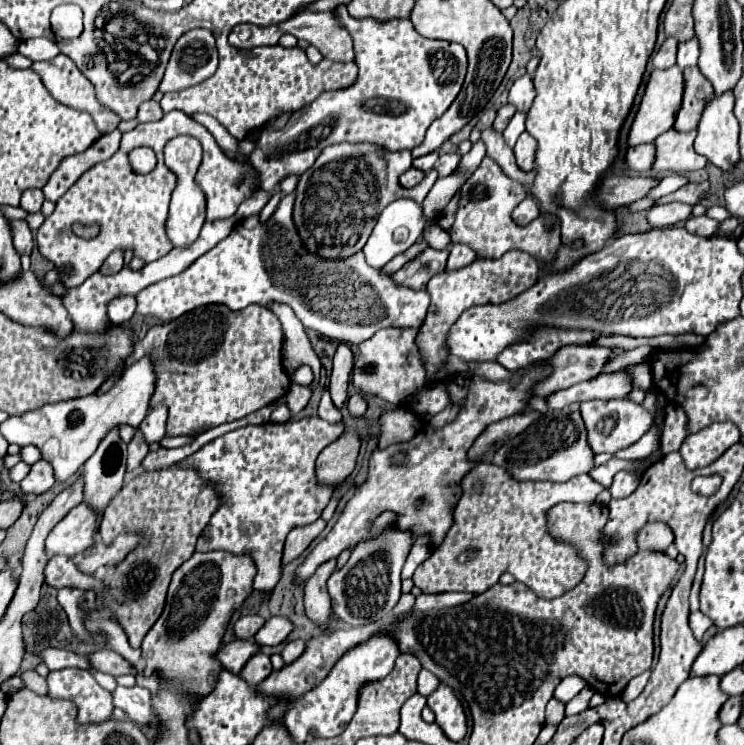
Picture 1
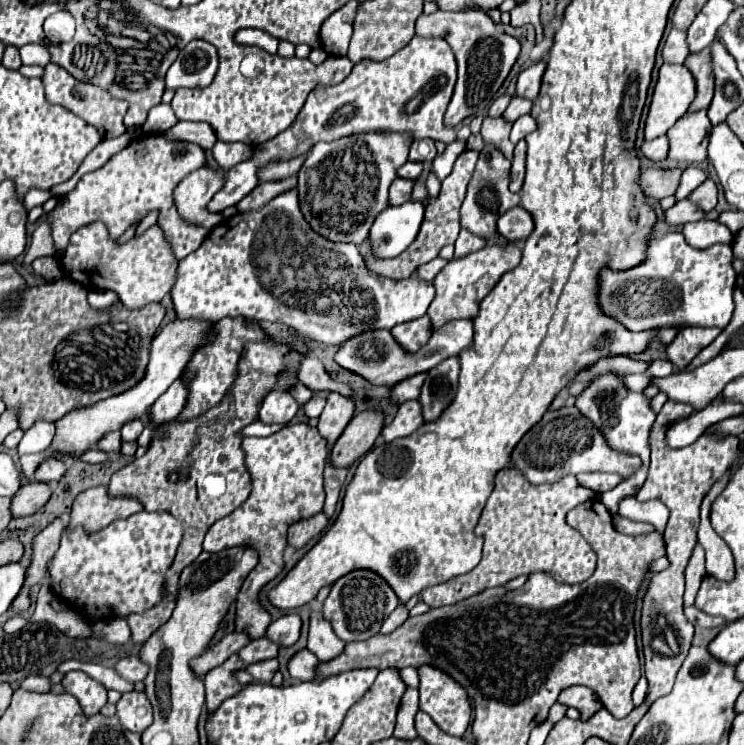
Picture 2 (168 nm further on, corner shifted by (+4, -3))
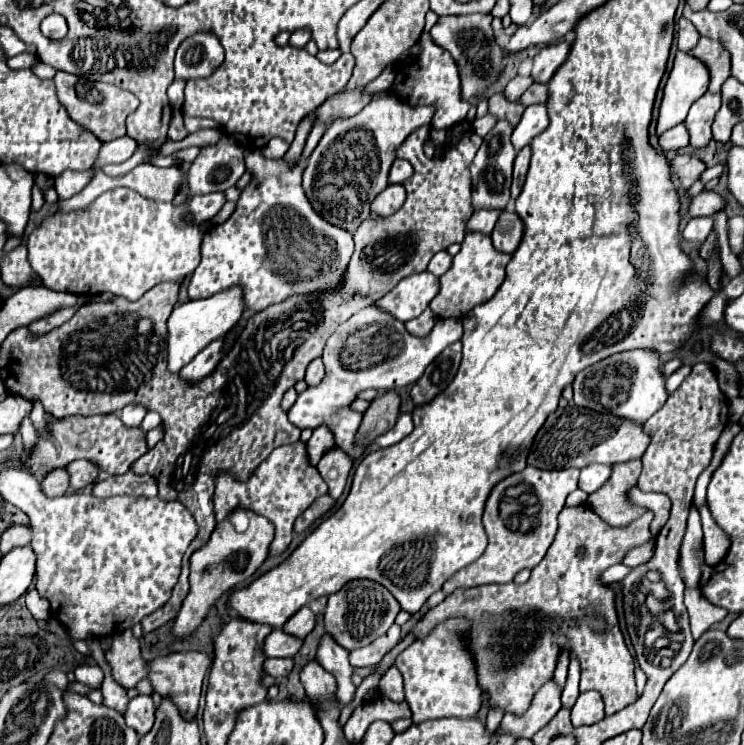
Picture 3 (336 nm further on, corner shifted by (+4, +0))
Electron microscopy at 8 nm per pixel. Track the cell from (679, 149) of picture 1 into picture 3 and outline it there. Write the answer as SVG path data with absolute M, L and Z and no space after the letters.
M707 92L691 106L685 124L691 134L693 148L703 148L711 140L711 124L719 108L721 108L721 92L717 94Z

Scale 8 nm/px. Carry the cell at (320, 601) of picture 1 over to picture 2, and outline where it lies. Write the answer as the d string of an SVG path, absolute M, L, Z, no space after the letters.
M313 609L309 615L309 643L307 649L315 653L319 661L329 661L331 657L337 657L345 647L345 641L341 641L335 631L331 629L331 623L323 617L319 609Z

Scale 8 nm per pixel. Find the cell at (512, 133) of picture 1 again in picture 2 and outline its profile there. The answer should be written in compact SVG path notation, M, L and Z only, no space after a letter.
M521 115L521 117L513 123L513 129L511 129L509 139L511 139L513 143L517 143L517 141L523 139L527 133L531 133L535 127L537 127L537 123L535 123L535 119L533 119L531 115Z

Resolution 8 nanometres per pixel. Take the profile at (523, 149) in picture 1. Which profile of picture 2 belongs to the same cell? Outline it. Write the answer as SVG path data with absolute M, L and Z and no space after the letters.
M521 139L515 145L515 157L511 161L511 191L521 191L523 187L523 179L525 179L525 141Z

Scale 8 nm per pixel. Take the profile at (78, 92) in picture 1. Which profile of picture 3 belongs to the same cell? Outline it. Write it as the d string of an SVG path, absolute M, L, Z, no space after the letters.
M57 72L53 80L57 84L59 102L63 104L73 122L95 134L101 142L111 142L115 138L125 136L125 118L139 106L139 100L131 92L105 82L91 82L67 72Z

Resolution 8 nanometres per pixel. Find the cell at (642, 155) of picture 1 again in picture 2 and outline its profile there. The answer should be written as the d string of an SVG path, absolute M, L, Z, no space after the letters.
M667 137L645 141L641 147L641 155L645 155L651 161L663 161L667 157Z

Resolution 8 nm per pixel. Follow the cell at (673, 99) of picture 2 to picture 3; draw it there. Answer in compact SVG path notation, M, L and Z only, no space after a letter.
M677 52L659 108L657 134L663 134L665 130L681 124L687 118L691 104L707 92L707 86L707 66L687 52Z

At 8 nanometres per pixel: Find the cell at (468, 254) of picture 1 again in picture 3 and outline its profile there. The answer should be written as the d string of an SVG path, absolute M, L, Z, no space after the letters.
M477 210L473 216L471 216L471 220L467 222L467 232L473 232L473 230L477 230L477 232L485 232L485 234L491 234L493 232L493 226L495 226L495 222L497 222L497 218L499 218L499 214L501 214L503 210Z

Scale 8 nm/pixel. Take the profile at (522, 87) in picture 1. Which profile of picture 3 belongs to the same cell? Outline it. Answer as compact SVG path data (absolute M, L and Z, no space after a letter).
M557 42L551 46L545 46L535 58L533 58L533 72L531 76L535 82L549 82L555 70L567 60L567 54L571 50L571 42Z

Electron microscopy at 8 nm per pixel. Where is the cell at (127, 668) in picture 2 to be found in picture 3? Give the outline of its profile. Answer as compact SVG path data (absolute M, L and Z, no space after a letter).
M173 652L173 654L167 654L167 656L159 656L155 660L149 662L149 680L155 688L157 694L161 694L163 698L169 698L181 712L181 716L191 722L197 714L197 706L199 706L199 696L201 696L201 682L203 682L203 676L207 672L207 666L211 664L211 658L201 654L201 652L187 652L187 654L181 654L181 652Z

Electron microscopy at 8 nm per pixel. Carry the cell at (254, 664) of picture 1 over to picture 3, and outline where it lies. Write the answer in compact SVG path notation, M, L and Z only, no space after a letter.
M267 658L265 660L265 672L275 678L287 676L291 668L293 668L293 658Z

